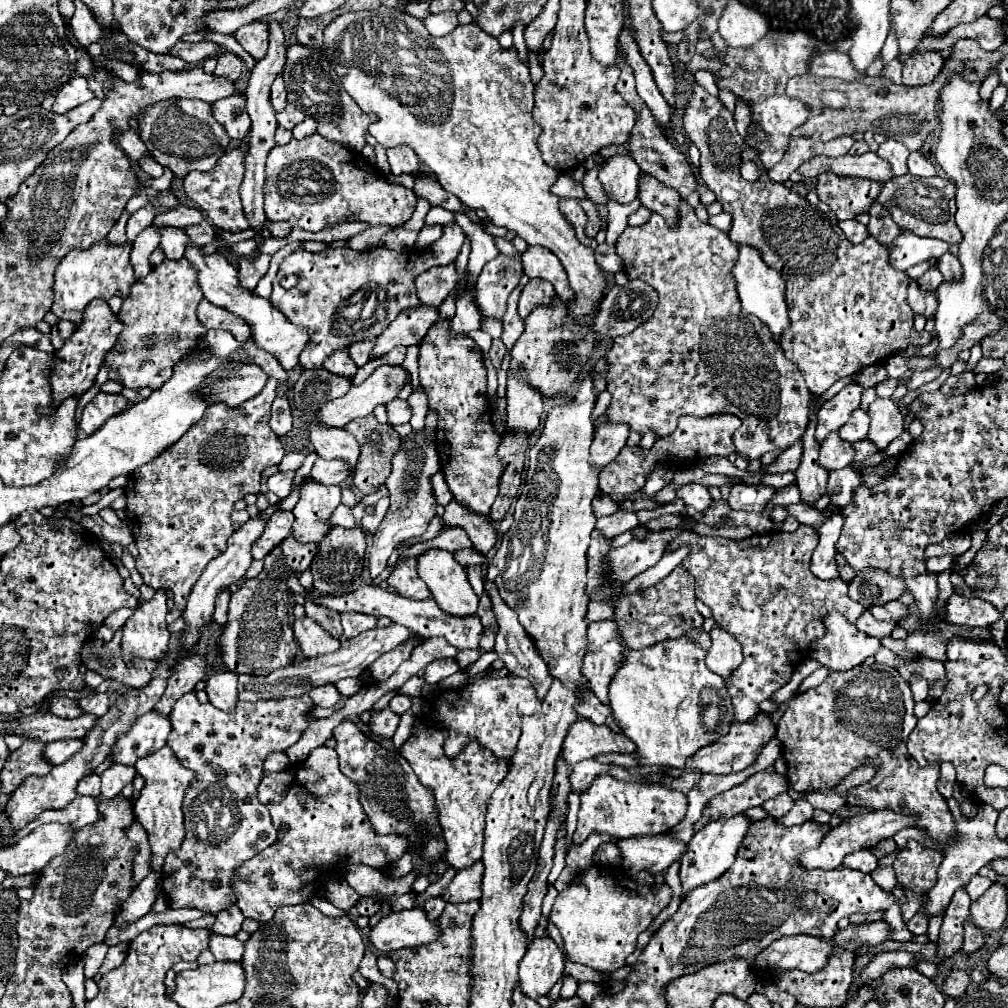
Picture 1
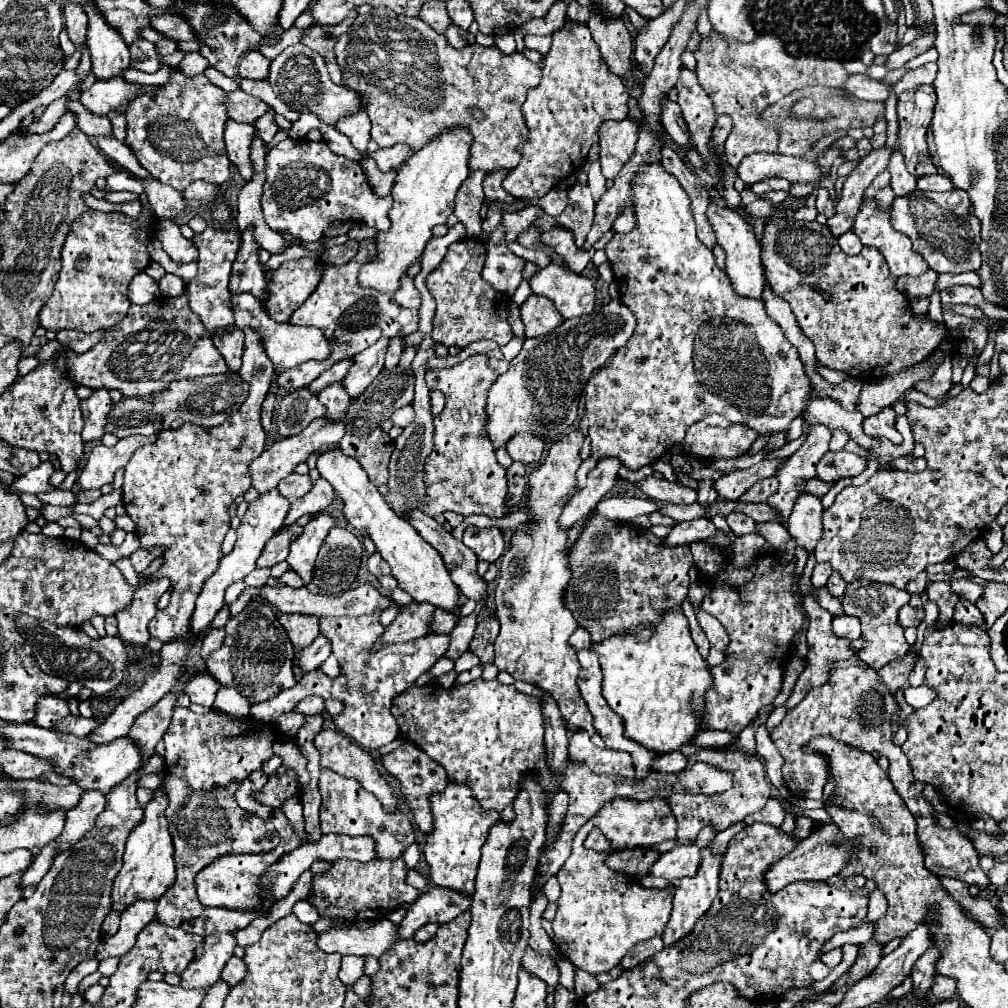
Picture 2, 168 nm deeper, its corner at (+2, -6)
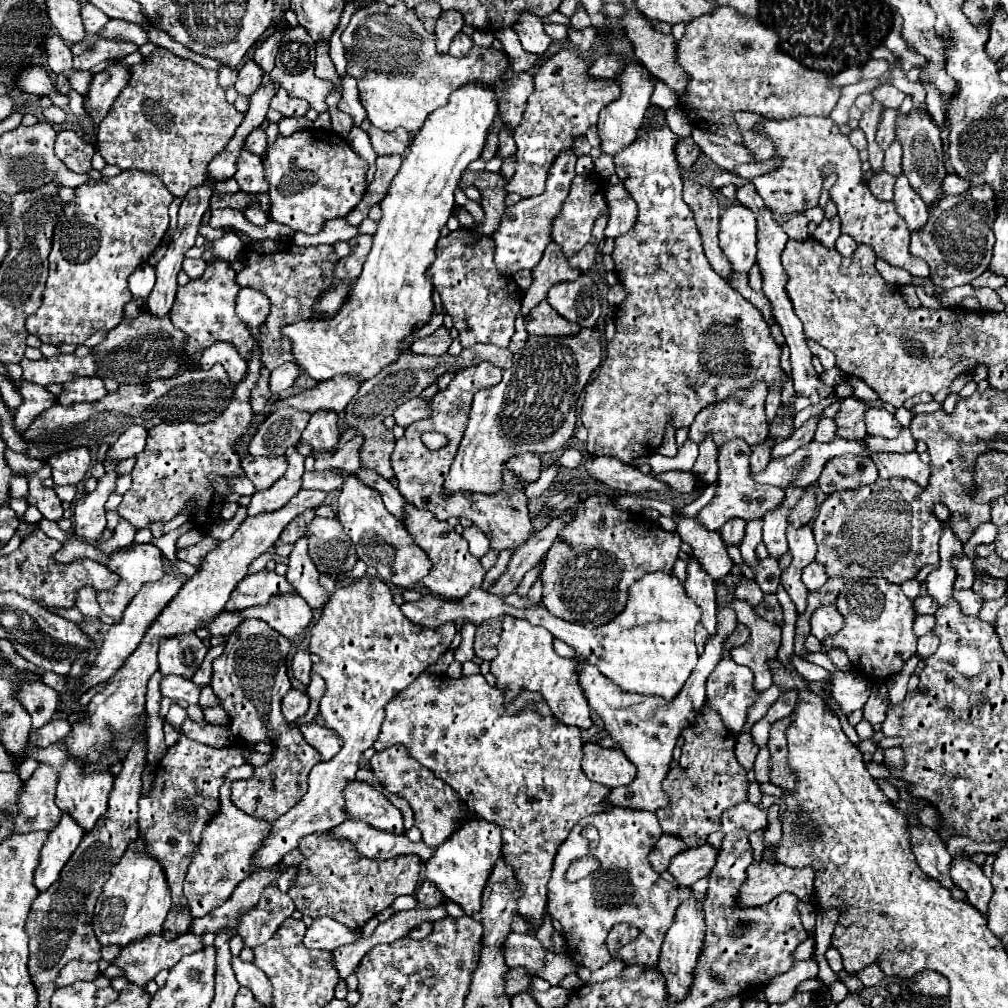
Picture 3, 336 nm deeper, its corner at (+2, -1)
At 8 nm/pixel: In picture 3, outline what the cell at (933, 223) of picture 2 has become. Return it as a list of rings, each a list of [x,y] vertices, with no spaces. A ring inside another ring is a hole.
[[[989,185],[971,187],[963,195],[947,195],[929,209],[929,229],[911,235],[911,255],[923,259],[931,269],[931,281],[937,287],[951,289],[967,285],[989,269],[995,245],[993,217],[997,215],[993,189]]]

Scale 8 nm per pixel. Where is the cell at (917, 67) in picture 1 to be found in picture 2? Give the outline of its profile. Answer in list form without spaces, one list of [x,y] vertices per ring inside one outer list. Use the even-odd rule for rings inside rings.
[[[919,86],[913,90],[905,90],[899,94],[899,104],[897,104],[897,114],[901,106],[901,118],[899,118],[899,152],[905,156],[905,166],[913,176],[921,174],[935,174],[937,168],[933,166],[933,160],[927,150],[927,128],[933,118],[933,110],[936,104],[936,94],[933,86]]]

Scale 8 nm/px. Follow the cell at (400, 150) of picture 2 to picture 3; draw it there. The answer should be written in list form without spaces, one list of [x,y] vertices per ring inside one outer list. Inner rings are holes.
[[[371,125],[369,137],[371,137],[373,149],[379,155],[393,155],[393,153],[403,155],[405,149],[409,147],[409,133],[405,129],[395,129],[393,133],[385,133],[385,131]]]

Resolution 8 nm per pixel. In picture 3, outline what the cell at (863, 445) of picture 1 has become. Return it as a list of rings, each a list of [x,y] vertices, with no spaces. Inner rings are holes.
[[[855,397],[841,399],[841,409],[835,415],[837,435],[847,437],[847,439],[863,439],[867,435],[865,419],[863,419],[865,409],[867,409],[867,405]]]

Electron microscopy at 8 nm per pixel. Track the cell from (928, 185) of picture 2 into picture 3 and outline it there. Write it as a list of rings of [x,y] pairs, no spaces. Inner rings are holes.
[[[949,173],[949,175],[945,177],[945,181],[943,181],[943,189],[945,189],[945,193],[949,193],[949,195],[961,195],[961,193],[965,193],[969,187],[971,187],[971,185],[969,185],[965,179],[961,179],[961,177],[953,175],[953,173]]]

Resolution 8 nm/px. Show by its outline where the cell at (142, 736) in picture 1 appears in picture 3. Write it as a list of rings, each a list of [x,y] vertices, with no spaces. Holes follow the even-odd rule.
[[[59,743],[49,745],[47,749],[31,749],[27,751],[29,757],[37,759],[37,761],[45,761],[57,769],[61,769],[61,779],[57,785],[57,797],[55,803],[57,807],[67,813],[69,817],[73,817],[73,821],[77,821],[85,833],[89,833],[93,829],[93,825],[105,815],[107,811],[107,795],[113,787],[113,775],[111,771],[101,771],[101,773],[85,773],[85,765],[81,761],[73,761],[67,753],[65,747]]]

